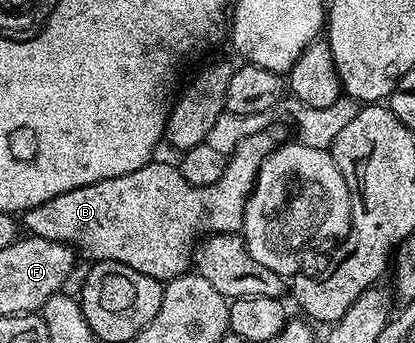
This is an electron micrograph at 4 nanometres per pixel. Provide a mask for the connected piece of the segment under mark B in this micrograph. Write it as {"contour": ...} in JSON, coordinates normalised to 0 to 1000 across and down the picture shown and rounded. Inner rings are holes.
{"contour":[[[643,379],[593,399],[549,455],[545,507],[535,507],[535,519],[525,519],[516,542],[463,548],[448,531],[448,519],[439,519],[422,475],[359,472],[313,507],[294,507],[284,519],[255,519],[246,531],[227,531],[188,554],[159,554],[159,566],[140,566],[140,577],[120,577],[120,589],[101,589],[101,601],[82,601],[55,621],[55,662],[60,653],[67,662],[60,668],[92,694],[120,694],[120,706],[171,711],[186,738],[205,735],[207,743],[224,746],[219,752],[224,761],[272,758],[373,816],[388,822],[417,816],[455,790],[487,682],[525,676],[569,682],[586,668],[593,589],[617,539],[622,496],[636,464],[670,420],[670,408],[663,408],[653,391],[655,385]]]}

